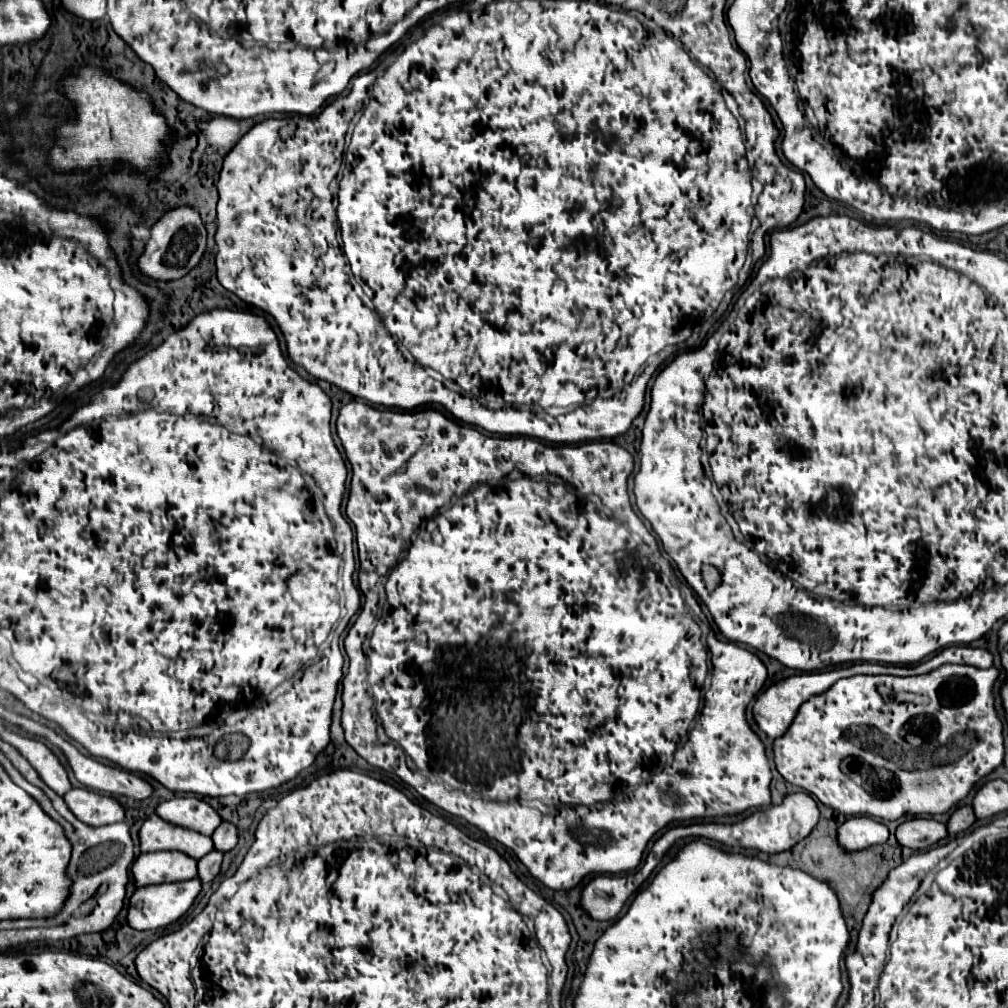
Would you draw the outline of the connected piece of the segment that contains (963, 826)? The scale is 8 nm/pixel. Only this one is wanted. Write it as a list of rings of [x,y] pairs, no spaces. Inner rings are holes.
[[[960,806],[948,820],[948,832],[950,834],[960,834],[964,830],[968,830],[972,824],[976,822],[976,814],[972,810],[972,806]]]

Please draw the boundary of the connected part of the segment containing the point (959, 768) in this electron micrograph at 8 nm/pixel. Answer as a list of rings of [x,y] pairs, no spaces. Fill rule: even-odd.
[[[940,666],[934,672],[914,676],[914,678],[898,678],[898,676],[852,676],[846,680],[838,680],[828,692],[820,696],[812,696],[808,702],[802,704],[798,710],[792,726],[788,732],[774,740],[774,760],[778,772],[788,780],[790,784],[804,788],[806,792],[814,794],[822,804],[848,814],[848,816],[874,816],[882,820],[900,820],[902,816],[920,816],[920,814],[942,814],[948,812],[952,806],[956,806],[960,800],[968,796],[972,786],[982,780],[986,774],[990,774],[996,766],[1002,764],[1004,758],[1004,740],[1002,740],[1002,722],[996,716],[994,710],[994,696],[992,696],[992,684],[998,678],[996,668],[980,670],[972,666]]]

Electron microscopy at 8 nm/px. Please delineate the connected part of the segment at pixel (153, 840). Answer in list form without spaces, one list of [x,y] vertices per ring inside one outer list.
[[[152,814],[140,828],[140,848],[142,852],[180,850],[198,860],[214,850],[214,842],[210,836],[202,836],[200,832],[192,832],[182,826],[174,826]]]

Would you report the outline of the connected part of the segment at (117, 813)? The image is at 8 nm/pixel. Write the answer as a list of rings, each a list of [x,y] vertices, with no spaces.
[[[72,788],[64,794],[64,800],[78,820],[90,826],[104,826],[124,820],[124,806],[112,796],[98,794],[88,788]]]

